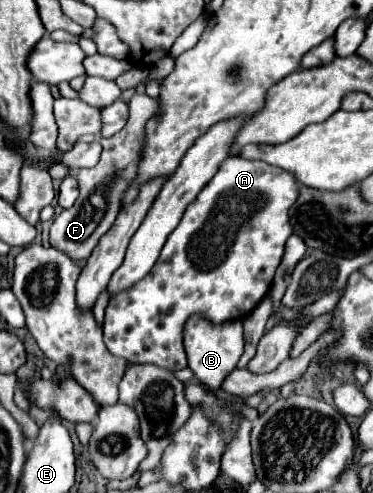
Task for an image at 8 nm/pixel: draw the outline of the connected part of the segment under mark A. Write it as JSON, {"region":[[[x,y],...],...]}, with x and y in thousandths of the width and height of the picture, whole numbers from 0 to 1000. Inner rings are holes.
{"region":[[[641,316],[603,320],[598,341],[582,345],[523,410],[501,418],[480,458],[453,475],[405,552],[357,584],[292,609],[276,657],[276,690],[292,714],[335,726],[346,738],[410,734],[421,742],[442,742],[448,751],[501,746],[491,665],[507,641],[544,641],[571,657],[651,649],[668,641],[668,629],[678,629],[678,621],[689,621],[689,613],[700,613],[700,604],[710,604],[721,592],[764,507],[764,491],[786,475],[786,462],[775,458],[775,422],[796,402],[802,369],[769,345],[700,325],[657,325]]]}

